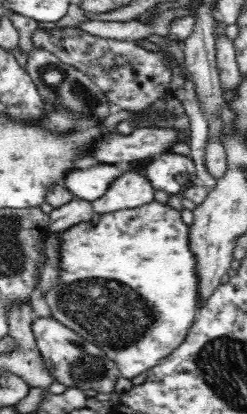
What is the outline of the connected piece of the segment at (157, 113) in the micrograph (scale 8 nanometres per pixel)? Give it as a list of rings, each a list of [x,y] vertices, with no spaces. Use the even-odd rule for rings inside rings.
[[[173,95],[159,98],[147,106],[146,110],[132,110],[132,124],[136,128],[158,128],[175,130],[177,140],[182,144],[191,143],[190,116],[187,114],[184,103]]]

